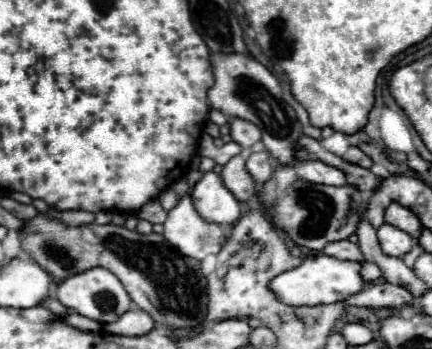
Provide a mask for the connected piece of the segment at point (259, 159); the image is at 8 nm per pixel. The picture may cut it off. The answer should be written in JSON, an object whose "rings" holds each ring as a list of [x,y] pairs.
{"rings":[[[266,151],[262,153],[252,153],[246,161],[246,171],[252,175],[252,179],[256,183],[266,183],[272,175],[272,163],[270,163],[270,155]]]}

